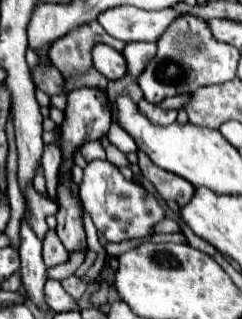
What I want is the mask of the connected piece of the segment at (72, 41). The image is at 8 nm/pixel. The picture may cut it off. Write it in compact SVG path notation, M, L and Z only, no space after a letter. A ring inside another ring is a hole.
M95 20L71 30L65 38L55 40L55 44L49 46L49 58L51 62L63 72L63 76L79 74L93 66L91 50L95 44L109 44L115 50L123 52L127 42L121 42L117 38L111 38Z

